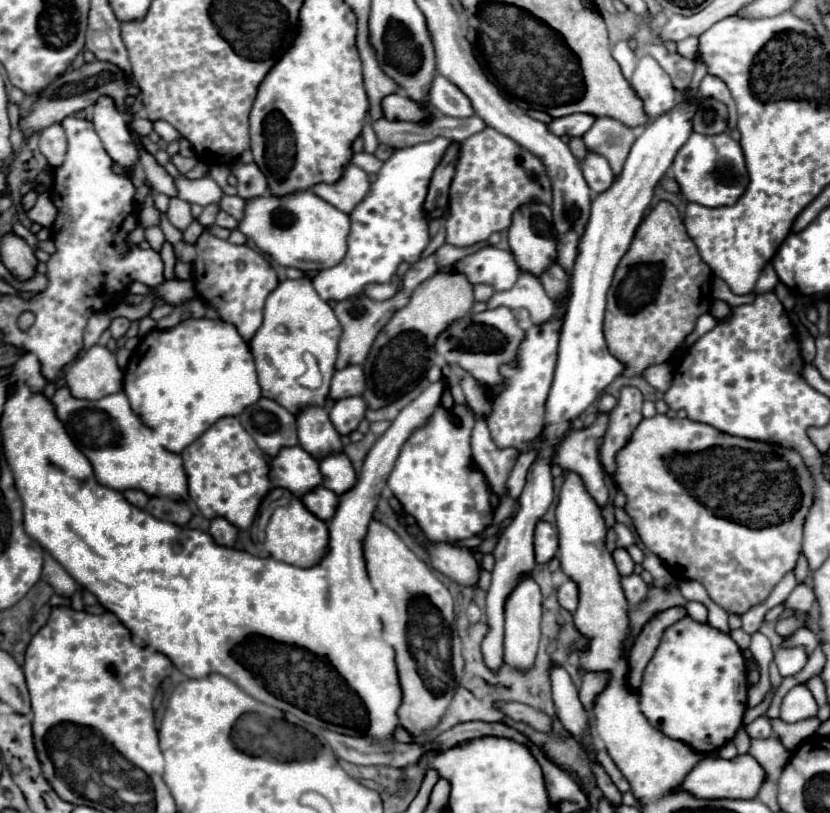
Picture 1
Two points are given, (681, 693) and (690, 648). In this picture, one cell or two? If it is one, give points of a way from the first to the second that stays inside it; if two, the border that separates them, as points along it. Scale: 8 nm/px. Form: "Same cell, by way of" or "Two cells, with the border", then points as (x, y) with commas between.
Same cell, by way of (685, 671)

